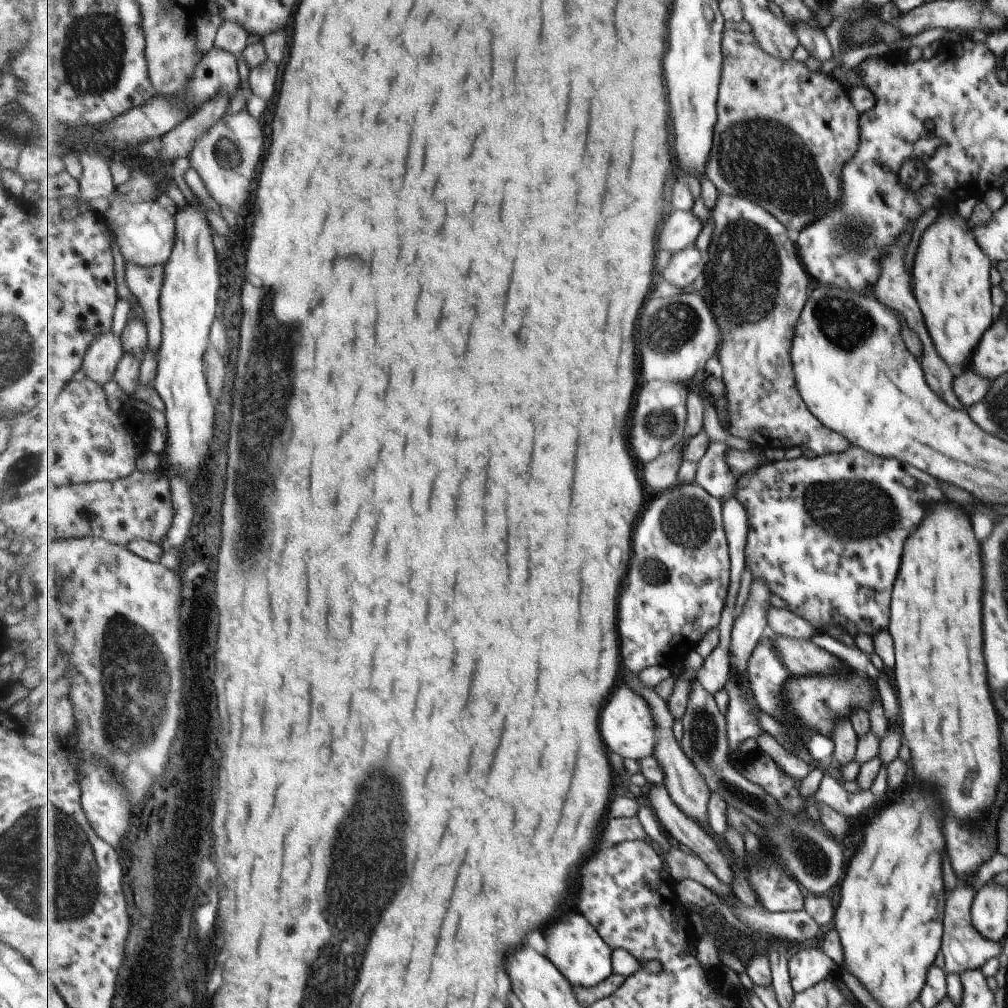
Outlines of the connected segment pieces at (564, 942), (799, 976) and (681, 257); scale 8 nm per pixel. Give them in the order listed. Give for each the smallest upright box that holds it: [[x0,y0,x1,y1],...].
[[546,910,614,987],[791,948,839,995],[666,244,707,288]]

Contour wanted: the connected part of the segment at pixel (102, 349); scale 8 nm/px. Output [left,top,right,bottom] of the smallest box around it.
[85,332,126,384]

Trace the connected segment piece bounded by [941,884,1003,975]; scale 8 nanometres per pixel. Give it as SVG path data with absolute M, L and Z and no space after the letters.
M962 884L948 894L946 898L946 910L943 914L943 935L941 940L942 954L945 956L945 964L942 967L945 974L961 975L967 970L981 967L988 959L998 958L1003 951L1002 942L994 942L984 938L971 921L971 904L975 895L975 889Z

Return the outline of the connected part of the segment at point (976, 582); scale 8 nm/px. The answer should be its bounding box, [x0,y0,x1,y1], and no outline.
[889,502,1002,820]

